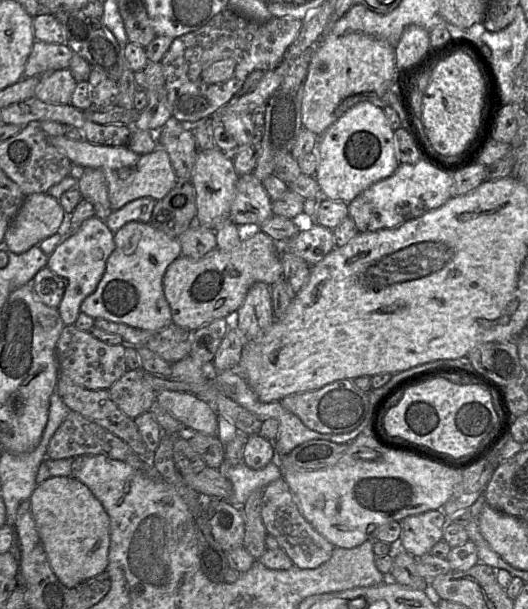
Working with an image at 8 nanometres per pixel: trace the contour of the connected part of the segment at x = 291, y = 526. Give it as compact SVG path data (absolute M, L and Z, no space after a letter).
M283 478L271 482L263 489L261 515L267 534L277 540L279 547L285 551L294 566L300 569L315 569L332 556L335 547L302 516Z

